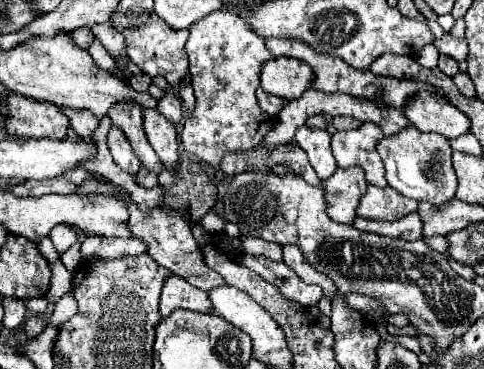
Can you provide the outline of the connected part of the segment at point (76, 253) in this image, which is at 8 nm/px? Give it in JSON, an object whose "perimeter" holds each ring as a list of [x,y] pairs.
{"perimeter":[[[74,244],[68,252],[64,252],[62,254],[62,264],[70,270],[70,272],[74,272],[74,268],[80,264],[80,260],[82,260],[82,256],[80,256],[80,244]]]}

